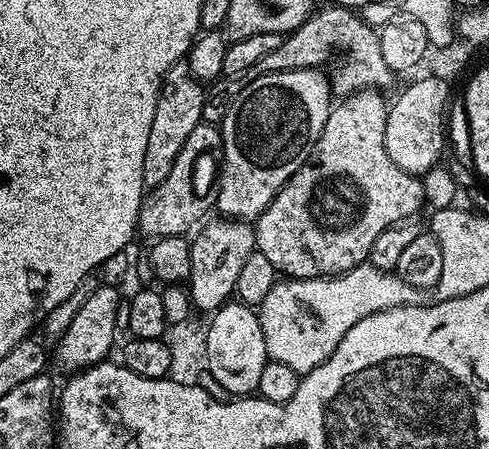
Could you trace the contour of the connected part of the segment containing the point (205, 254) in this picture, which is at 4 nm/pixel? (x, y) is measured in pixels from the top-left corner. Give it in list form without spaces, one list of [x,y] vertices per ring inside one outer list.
[[[226,217],[214,218],[208,218],[194,232],[195,239],[193,235],[190,240],[189,277],[185,286],[191,293],[191,306],[196,312],[214,313],[235,295],[237,276],[241,274],[245,260],[257,250],[255,229],[250,222]]]

